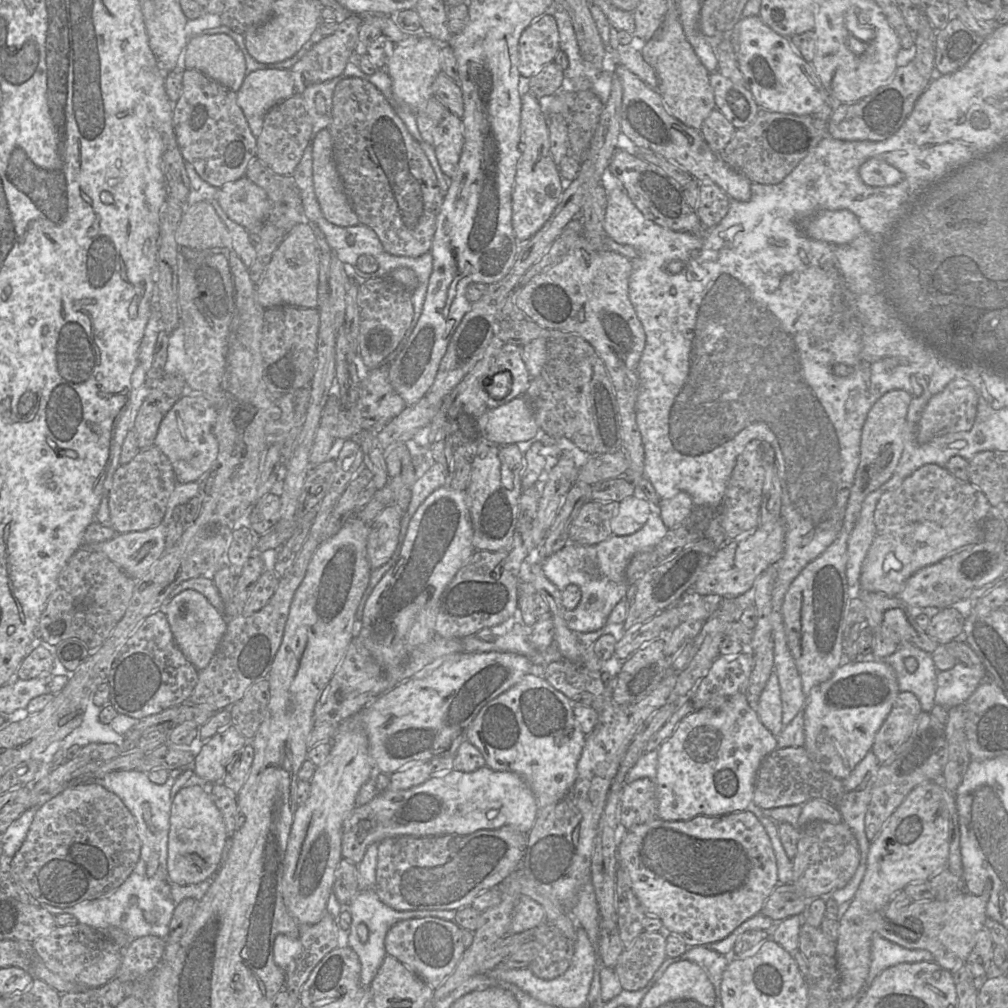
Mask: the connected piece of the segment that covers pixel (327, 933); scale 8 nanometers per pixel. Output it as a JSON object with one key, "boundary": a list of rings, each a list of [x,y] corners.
{"boundary":[[[328,913],[316,924],[299,924],[297,937],[279,934],[273,944],[273,956],[275,963],[285,973],[284,989],[299,998],[300,990],[312,970],[326,954],[338,946],[347,946],[347,932],[341,930]]]}

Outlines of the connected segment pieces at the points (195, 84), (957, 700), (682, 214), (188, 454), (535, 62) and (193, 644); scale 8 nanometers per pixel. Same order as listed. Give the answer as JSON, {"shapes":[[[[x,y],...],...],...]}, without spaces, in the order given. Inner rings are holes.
{"shapes":[[[[185,69],[182,73],[182,93],[173,107],[173,128],[174,134],[177,140],[177,144],[180,148],[181,154],[184,160],[193,165],[198,175],[210,185],[220,188],[227,183],[234,182],[245,176],[247,166],[250,161],[256,158],[257,149],[257,137],[251,132],[247,119],[237,103],[236,92],[228,89],[227,87],[213,81],[203,73],[194,69]]],[[[959,661],[950,670],[938,671],[935,704],[946,709],[960,706],[985,679],[985,669],[970,668]]],[[[619,149],[610,161],[607,176],[612,182],[617,183],[625,190],[646,219],[672,231],[687,232],[696,236],[704,234],[705,228],[696,211],[686,203],[685,187],[679,185],[659,166],[649,163],[637,155],[632,155],[625,149]]],[[[203,395],[182,396],[163,418],[154,445],[169,459],[178,483],[198,481],[215,462],[219,454],[216,419],[214,404]]],[[[551,11],[535,19],[520,36],[520,75],[525,78],[536,75],[546,64],[554,62],[559,50],[559,31]]],[[[184,590],[168,598],[160,609],[168,619],[174,641],[184,656],[201,671],[207,667],[227,630],[228,619],[199,592]]]]}

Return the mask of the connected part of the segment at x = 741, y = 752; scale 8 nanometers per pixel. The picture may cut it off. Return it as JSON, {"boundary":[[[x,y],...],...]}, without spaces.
{"boundary":[[[746,692],[736,693],[725,701],[714,701],[708,707],[692,712],[658,748],[657,817],[667,821],[689,820],[698,815],[720,816],[747,810],[753,799],[757,770],[762,760],[776,748],[777,737],[750,708]]]}

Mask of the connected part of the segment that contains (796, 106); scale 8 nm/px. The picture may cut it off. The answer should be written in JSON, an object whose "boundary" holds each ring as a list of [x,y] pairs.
{"boundary":[[[759,15],[743,17],[736,27],[739,68],[760,109],[809,116],[833,102],[811,63],[794,48],[789,38],[767,26]]]}

